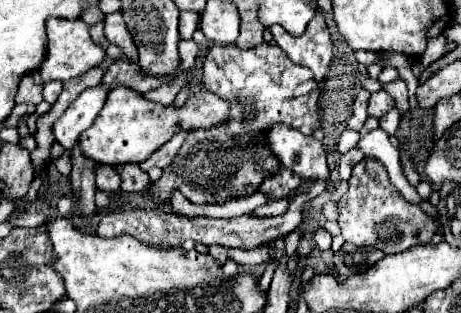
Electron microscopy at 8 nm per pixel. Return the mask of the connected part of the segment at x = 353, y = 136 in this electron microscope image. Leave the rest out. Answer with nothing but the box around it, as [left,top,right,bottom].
[338,130,360,154]

